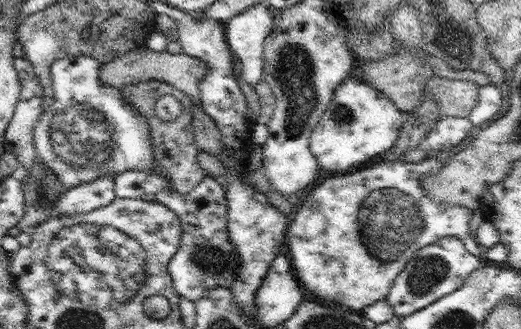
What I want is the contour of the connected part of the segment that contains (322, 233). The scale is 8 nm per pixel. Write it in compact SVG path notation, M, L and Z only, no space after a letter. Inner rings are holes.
M427 156L420 163L406 163L403 160L381 161L364 168L355 169L348 174L337 174L325 179L317 189L313 189L303 205L299 207L293 223L286 229L287 241L298 281L303 287L323 297L325 303L345 304L357 312L365 306L387 297L395 279L403 267L422 247L431 245L442 237L452 235L464 243L469 253L483 257L482 246L469 229L469 220L475 211L465 207L450 207L425 196L420 179L442 169L441 161Z

